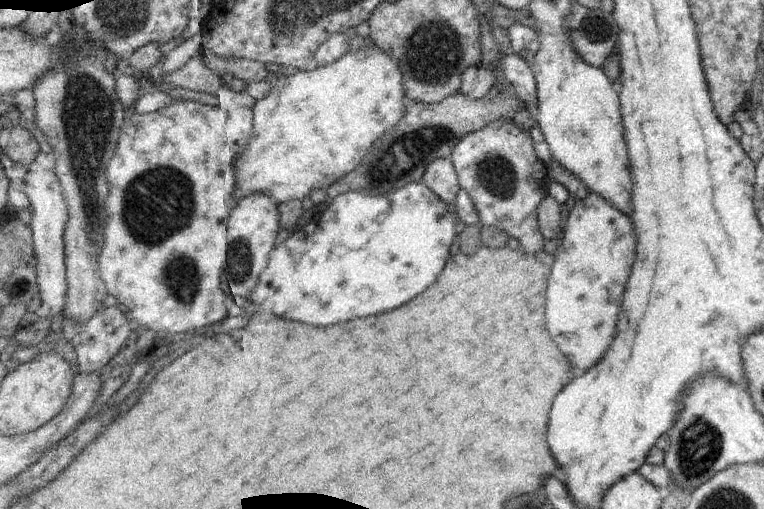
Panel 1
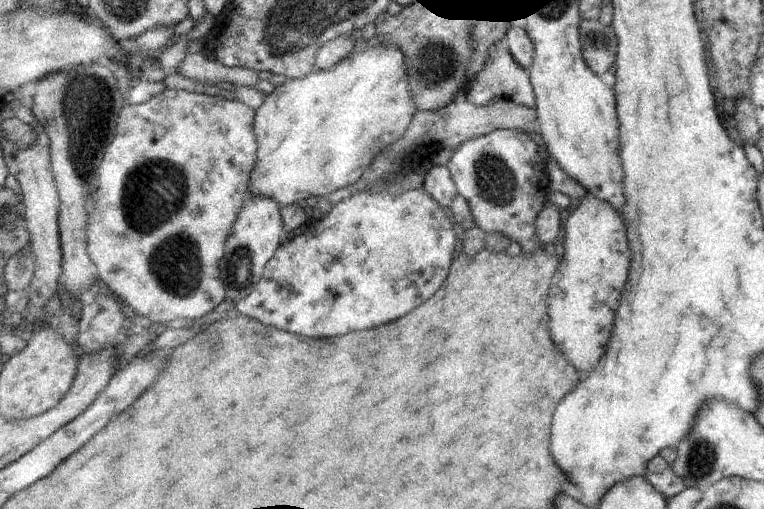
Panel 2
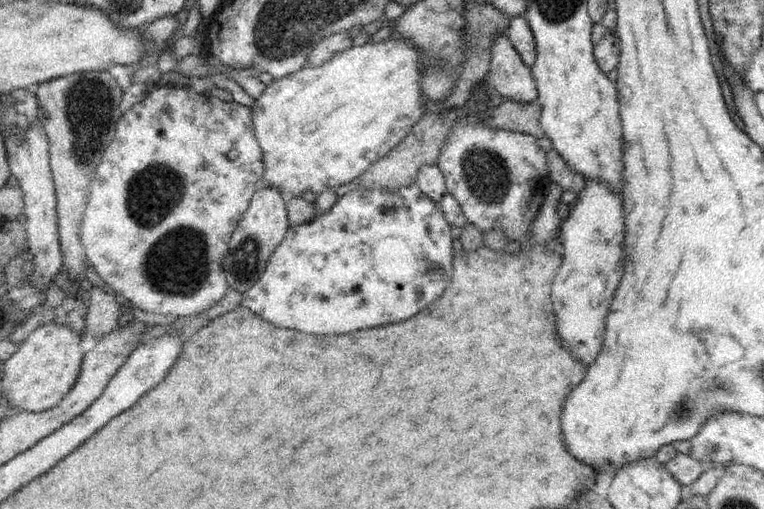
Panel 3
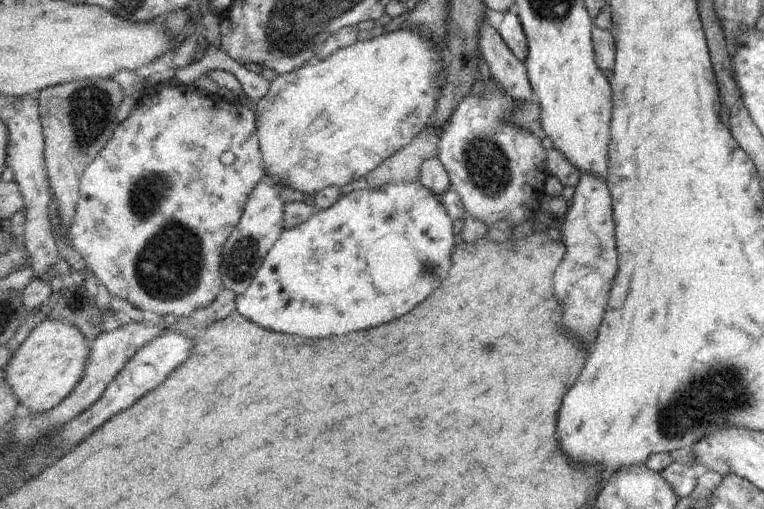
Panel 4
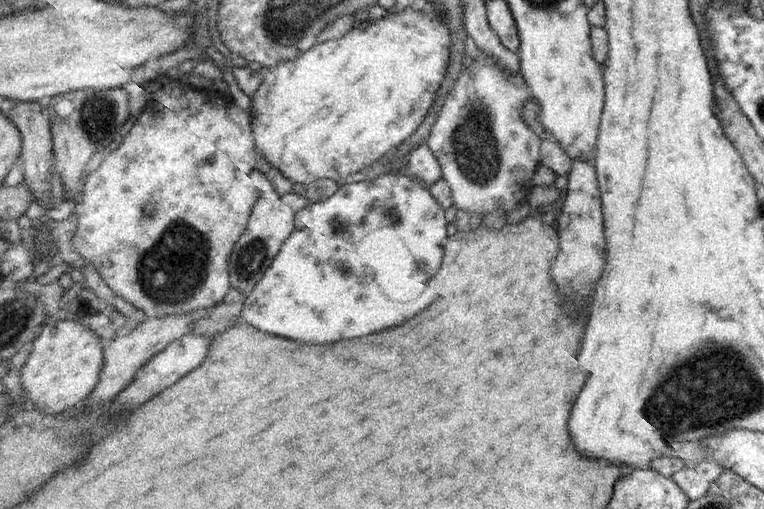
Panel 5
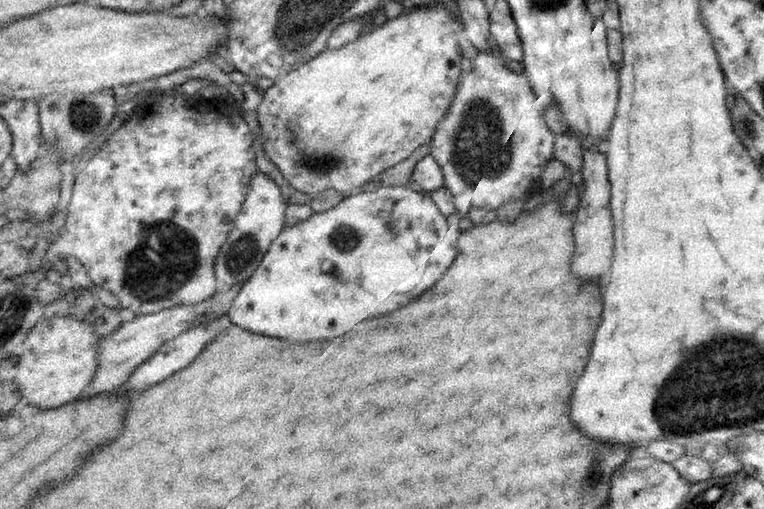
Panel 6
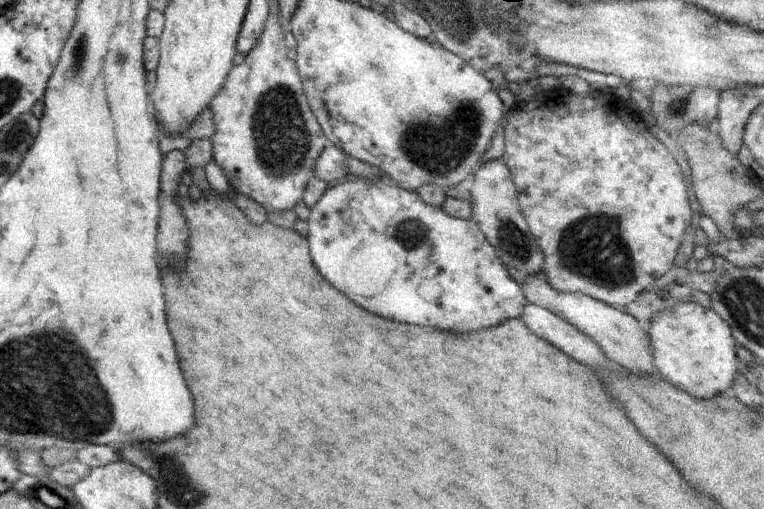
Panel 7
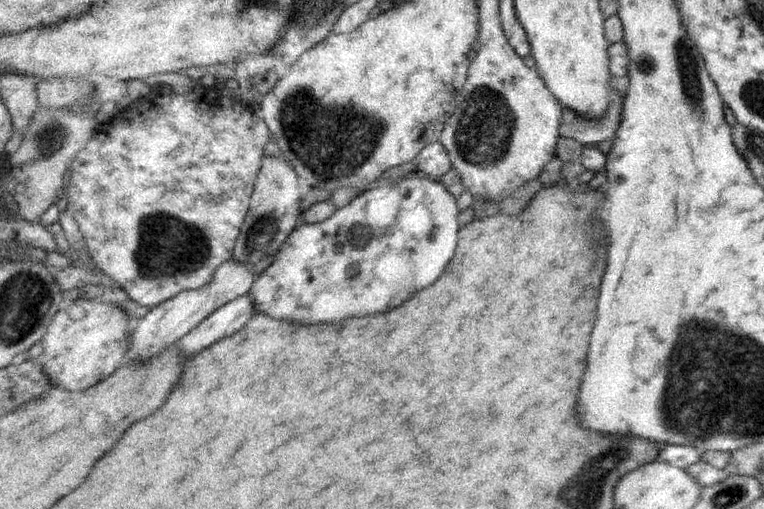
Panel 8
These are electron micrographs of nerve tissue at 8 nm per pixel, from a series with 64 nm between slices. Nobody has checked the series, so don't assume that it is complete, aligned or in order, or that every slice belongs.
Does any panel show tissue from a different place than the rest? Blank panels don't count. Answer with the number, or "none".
none

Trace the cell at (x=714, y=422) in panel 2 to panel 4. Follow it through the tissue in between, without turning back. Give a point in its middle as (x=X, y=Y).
(x=741, y=452)

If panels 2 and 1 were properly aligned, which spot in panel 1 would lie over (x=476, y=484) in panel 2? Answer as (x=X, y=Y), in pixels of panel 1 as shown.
(x=475, y=474)

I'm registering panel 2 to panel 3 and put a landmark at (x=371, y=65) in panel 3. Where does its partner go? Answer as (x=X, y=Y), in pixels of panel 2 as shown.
(x=373, y=64)

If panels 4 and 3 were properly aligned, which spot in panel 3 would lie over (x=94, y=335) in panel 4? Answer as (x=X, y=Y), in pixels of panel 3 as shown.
(x=95, y=334)

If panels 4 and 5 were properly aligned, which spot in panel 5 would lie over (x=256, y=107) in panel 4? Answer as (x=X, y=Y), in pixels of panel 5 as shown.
(x=248, y=101)

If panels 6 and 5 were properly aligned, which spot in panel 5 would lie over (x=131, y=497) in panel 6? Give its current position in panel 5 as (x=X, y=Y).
(x=144, y=497)

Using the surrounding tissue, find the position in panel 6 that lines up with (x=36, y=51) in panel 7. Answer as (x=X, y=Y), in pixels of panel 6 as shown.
(x=732, y=45)

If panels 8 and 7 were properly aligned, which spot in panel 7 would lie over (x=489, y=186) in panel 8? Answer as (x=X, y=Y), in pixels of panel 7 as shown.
(x=275, y=191)

